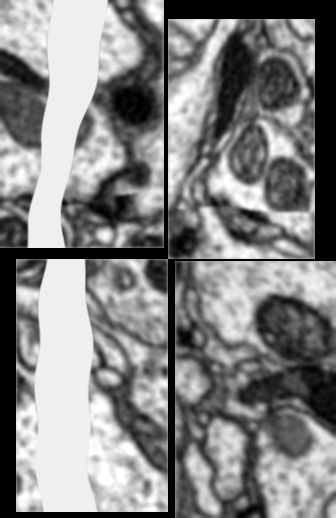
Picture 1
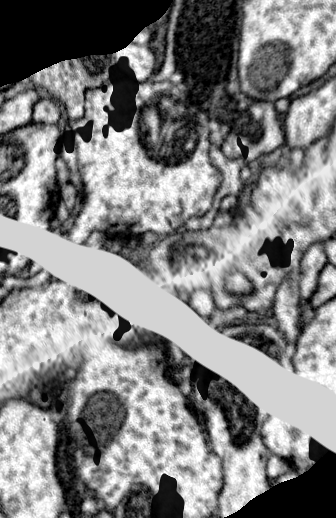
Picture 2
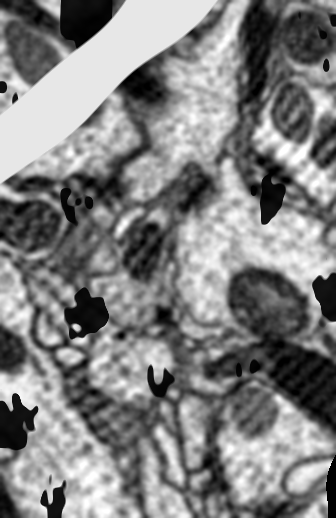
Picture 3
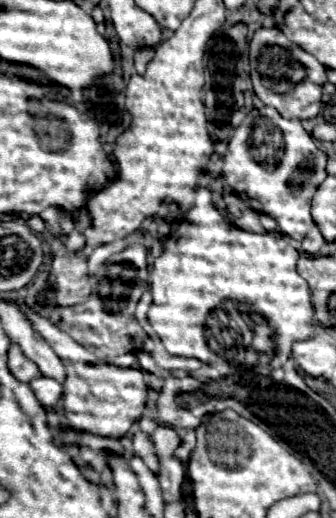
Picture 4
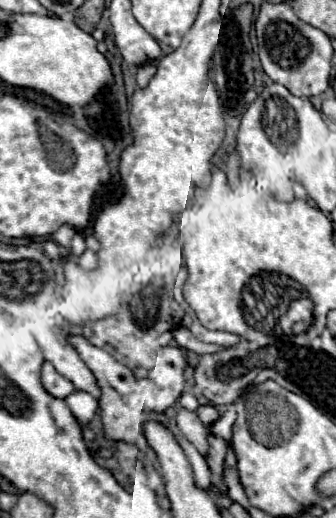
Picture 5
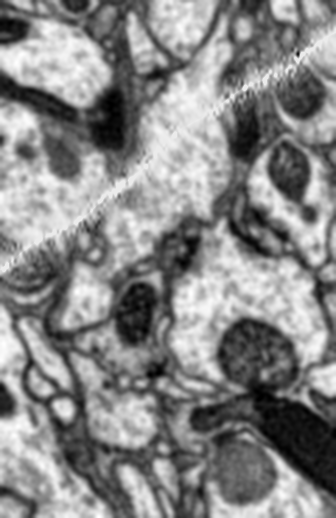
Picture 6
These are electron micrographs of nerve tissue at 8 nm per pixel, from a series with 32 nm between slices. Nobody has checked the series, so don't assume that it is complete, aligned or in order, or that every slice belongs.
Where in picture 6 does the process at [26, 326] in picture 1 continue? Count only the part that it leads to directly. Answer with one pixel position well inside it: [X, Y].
[42, 389]

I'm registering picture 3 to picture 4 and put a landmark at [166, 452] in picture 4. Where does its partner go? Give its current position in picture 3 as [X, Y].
[189, 421]

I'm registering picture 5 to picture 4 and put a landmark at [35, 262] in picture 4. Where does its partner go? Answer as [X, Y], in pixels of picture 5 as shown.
[52, 286]

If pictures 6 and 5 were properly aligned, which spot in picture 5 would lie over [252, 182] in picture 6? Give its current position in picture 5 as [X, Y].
[242, 138]

